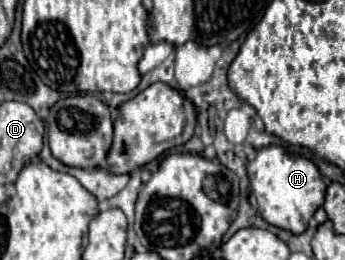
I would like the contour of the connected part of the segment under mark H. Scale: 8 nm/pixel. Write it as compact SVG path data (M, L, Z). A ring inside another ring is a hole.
M279 145L263 147L257 157L247 165L247 173L251 181L251 191L255 193L259 203L261 217L275 227L283 227L291 233L303 233L315 209L323 205L325 183L317 165L307 157L287 153Z

